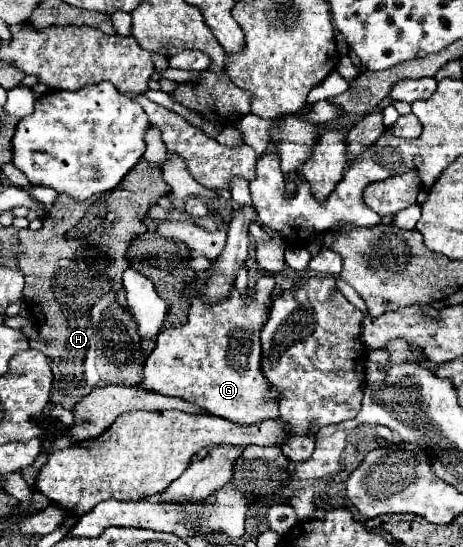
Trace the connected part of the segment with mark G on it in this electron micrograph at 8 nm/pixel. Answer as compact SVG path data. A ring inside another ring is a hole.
M264 275L256 281L252 295L248 295L246 301L240 299L236 289L230 291L230 297L226 299L226 303L218 303L218 305L206 305L200 299L192 299L190 313L188 313L190 319L186 321L186 325L176 329L164 329L156 337L156 347L144 363L144 379L140 381L140 387L150 393L180 397L184 401L196 403L198 407L206 409L212 415L218 415L222 419L242 423L242 425L260 423L264 419L276 419L278 407L274 399L278 395L274 395L276 391L268 385L268 381L260 371L260 355L262 355L260 331L268 317L268 297L272 289L274 289L274 277Z

